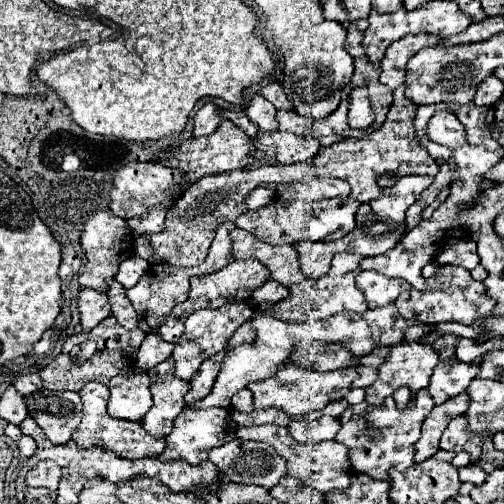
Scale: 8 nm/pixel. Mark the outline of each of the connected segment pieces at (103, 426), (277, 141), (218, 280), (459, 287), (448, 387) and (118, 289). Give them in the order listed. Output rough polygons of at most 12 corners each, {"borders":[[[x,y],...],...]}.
{"borders":[[[87,382],[79,396],[79,448],[103,446],[127,460],[159,456],[165,440],[105,410],[109,388]],[[291,132],[259,136],[275,150],[277,164],[307,162],[317,140]],[[259,260],[191,278],[191,292],[157,334],[177,342],[189,314],[247,302],[271,278]],[[461,266],[395,300],[417,322],[471,324],[495,300]],[[439,362],[429,382],[435,404],[467,390],[477,376],[473,362]],[[109,280],[109,302],[117,322],[137,328],[137,312],[127,300],[125,288]]]}

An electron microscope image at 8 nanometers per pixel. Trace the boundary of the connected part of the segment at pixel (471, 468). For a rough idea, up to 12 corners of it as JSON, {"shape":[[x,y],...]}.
{"shape":[[477,464],[459,468],[461,482],[481,486],[487,480],[487,472]]}

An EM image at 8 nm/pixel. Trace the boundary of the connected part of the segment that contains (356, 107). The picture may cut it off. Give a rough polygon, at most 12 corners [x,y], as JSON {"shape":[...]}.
{"shape":[[365,87],[351,92],[349,126],[367,128],[374,124]]}

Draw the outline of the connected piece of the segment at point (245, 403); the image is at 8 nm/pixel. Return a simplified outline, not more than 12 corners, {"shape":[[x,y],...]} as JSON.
{"shape":[[247,388],[233,396],[235,410],[251,412],[253,396]]}

